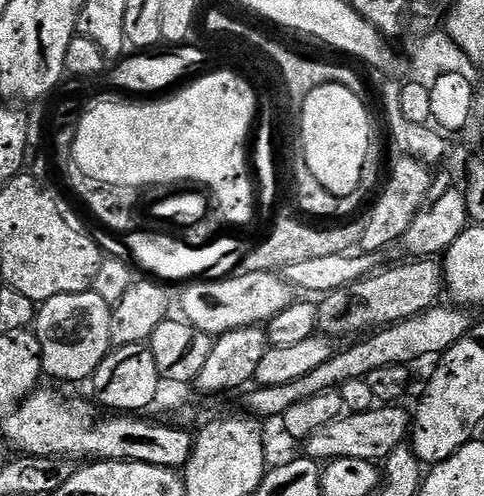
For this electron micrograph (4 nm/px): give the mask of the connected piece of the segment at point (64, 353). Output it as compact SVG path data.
M92 290L65 293L42 304L38 308L33 330L39 336L44 372L67 383L90 380L113 347L109 333L111 309L112 304L101 301L101 297Z

